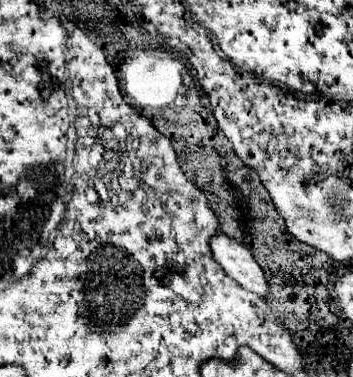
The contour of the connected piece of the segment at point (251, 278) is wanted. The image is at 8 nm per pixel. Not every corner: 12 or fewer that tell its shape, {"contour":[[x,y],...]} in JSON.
{"contour":[[216,232],[214,260],[242,288],[266,296],[268,284],[250,250]]}

